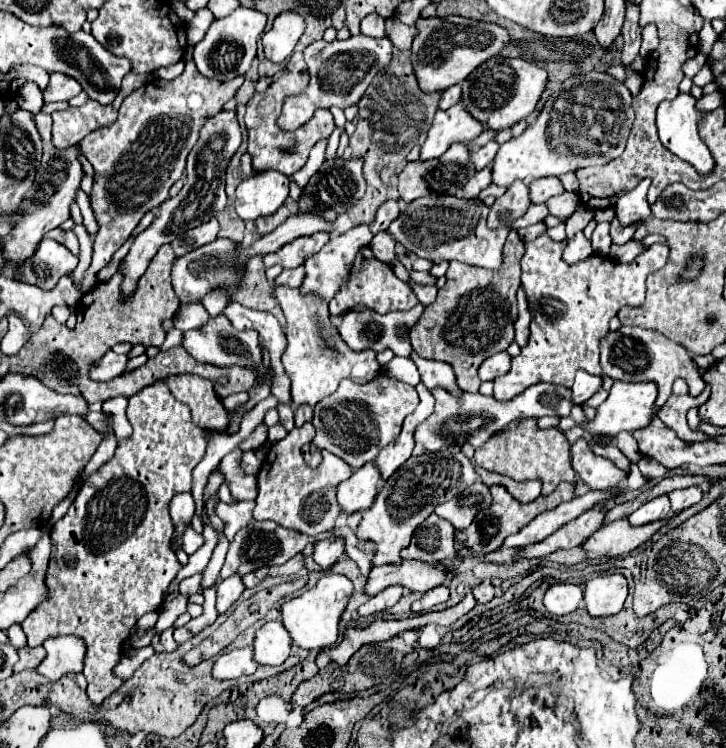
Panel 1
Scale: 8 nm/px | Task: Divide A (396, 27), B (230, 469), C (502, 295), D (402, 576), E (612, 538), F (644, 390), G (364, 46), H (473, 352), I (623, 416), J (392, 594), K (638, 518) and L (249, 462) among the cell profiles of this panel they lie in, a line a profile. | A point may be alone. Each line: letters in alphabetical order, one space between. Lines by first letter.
A
B
C H
D
E
F I
G
J
K
L

